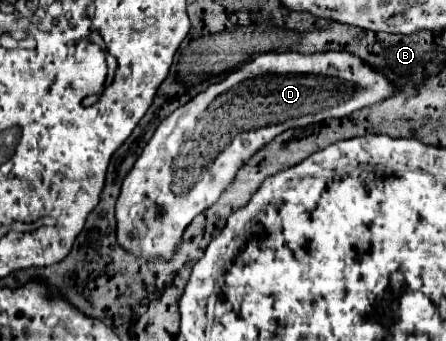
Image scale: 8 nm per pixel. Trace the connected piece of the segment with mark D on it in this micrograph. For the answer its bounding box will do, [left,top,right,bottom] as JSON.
[116,51,396,259]

